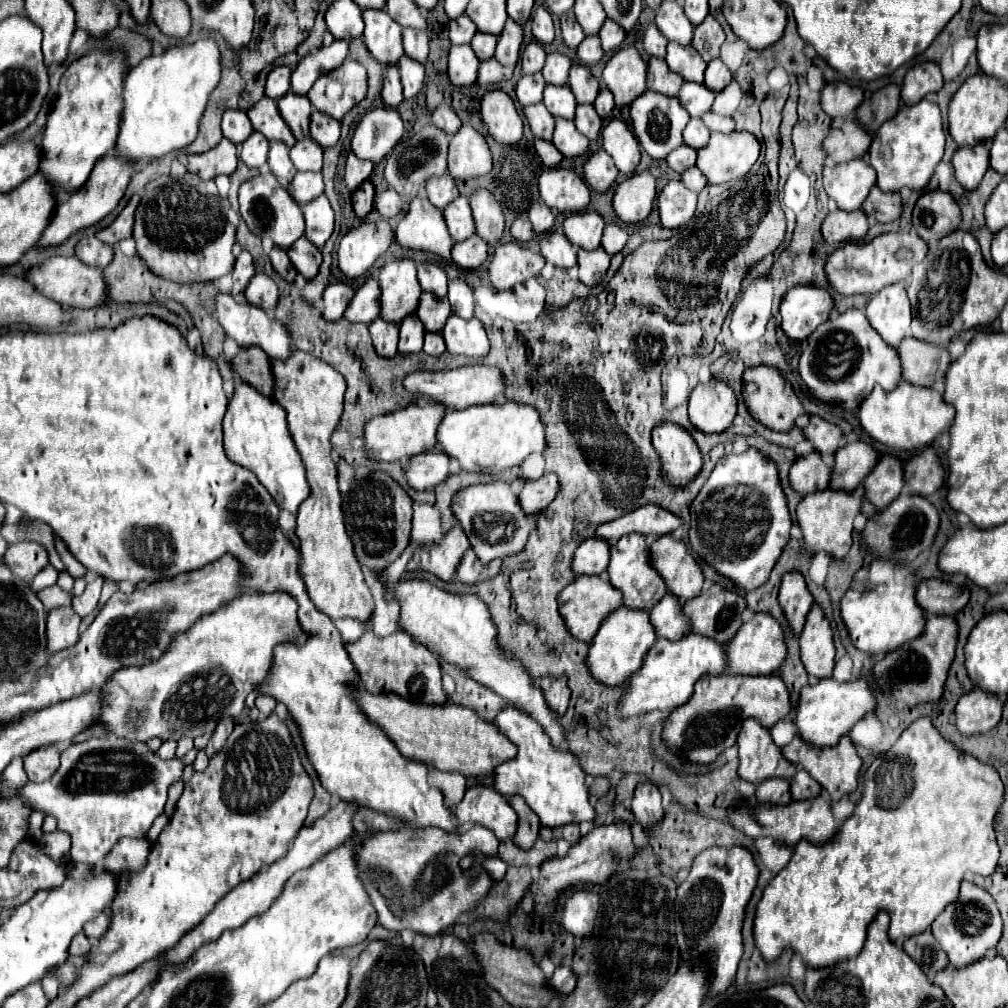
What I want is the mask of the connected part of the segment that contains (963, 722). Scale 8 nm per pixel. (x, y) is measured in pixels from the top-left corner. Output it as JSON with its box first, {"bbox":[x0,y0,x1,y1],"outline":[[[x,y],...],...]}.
{"bbox":[954,688,1002,736],"outline":[[[974,688],[972,692],[960,696],[954,714],[956,714],[956,728],[964,736],[982,734],[992,730],[1000,722],[1002,702],[996,696],[980,688]]]}

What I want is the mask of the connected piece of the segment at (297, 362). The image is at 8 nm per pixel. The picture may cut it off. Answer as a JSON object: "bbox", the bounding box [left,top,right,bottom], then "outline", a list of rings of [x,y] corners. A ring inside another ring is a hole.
{"bbox":[270,350,374,622],"outline":[[[292,350],[288,360],[272,360],[270,364],[274,374],[272,398],[286,410],[288,430],[304,460],[306,478],[312,488],[310,498],[304,500],[298,510],[296,526],[302,554],[300,572],[306,582],[308,596],[314,606],[332,620],[354,618],[358,622],[368,622],[374,614],[374,598],[364,582],[352,542],[346,536],[336,482],[336,462],[330,456],[330,436],[342,416],[342,400],[346,390],[344,376],[332,370],[324,360],[302,350]]]}

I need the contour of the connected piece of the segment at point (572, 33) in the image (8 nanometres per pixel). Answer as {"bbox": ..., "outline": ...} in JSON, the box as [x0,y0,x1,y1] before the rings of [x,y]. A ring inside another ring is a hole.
{"bbox":[560,12,584,50],"outline":[[[568,12],[560,18],[560,28],[562,28],[562,38],[564,38],[564,44],[570,48],[570,50],[576,50],[578,44],[584,40],[584,32],[580,30],[580,24],[576,22],[574,18],[574,12]]]}

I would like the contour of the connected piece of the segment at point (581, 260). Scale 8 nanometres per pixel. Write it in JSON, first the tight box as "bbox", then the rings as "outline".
{"bbox":[578,248,610,286],"outline":[[[596,248],[592,252],[578,250],[578,268],[582,284],[598,286],[604,280],[608,266],[610,266],[610,256],[604,252],[604,248]]]}

